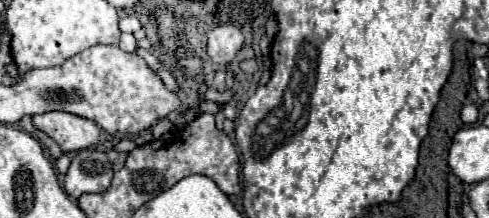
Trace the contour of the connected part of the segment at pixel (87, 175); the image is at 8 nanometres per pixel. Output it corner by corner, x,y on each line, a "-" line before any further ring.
86,148
80,150
64,176
64,190
72,198
80,198
86,192
104,192
112,182
112,164
104,152

